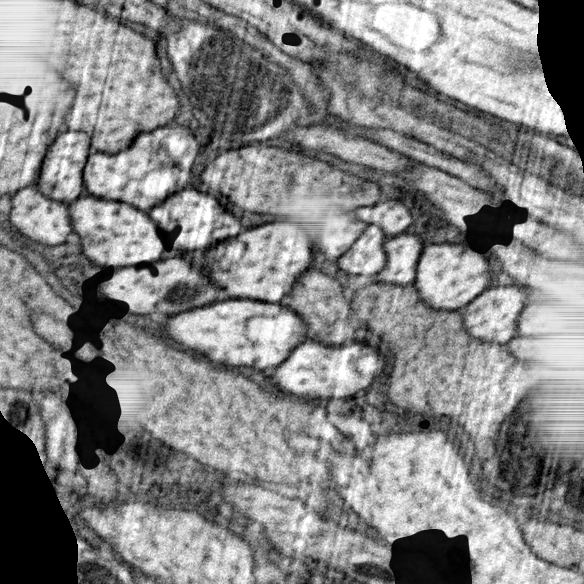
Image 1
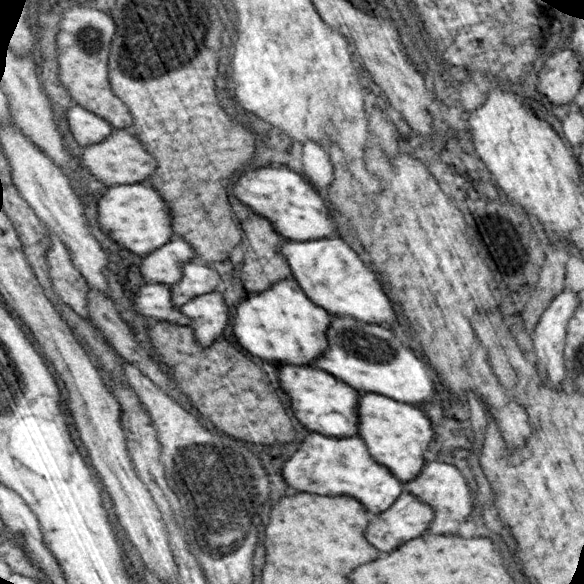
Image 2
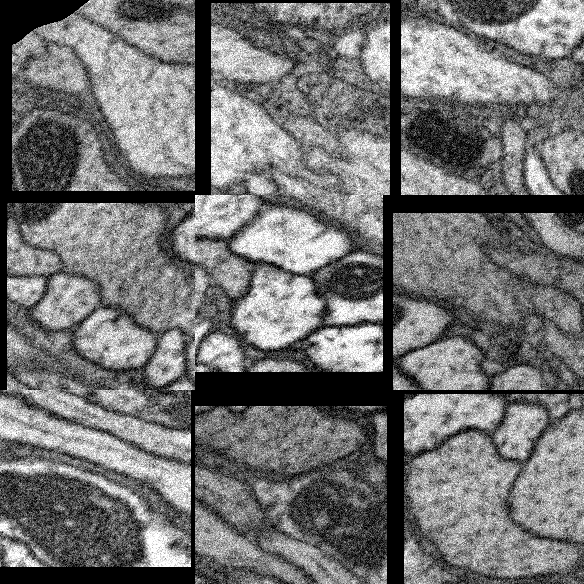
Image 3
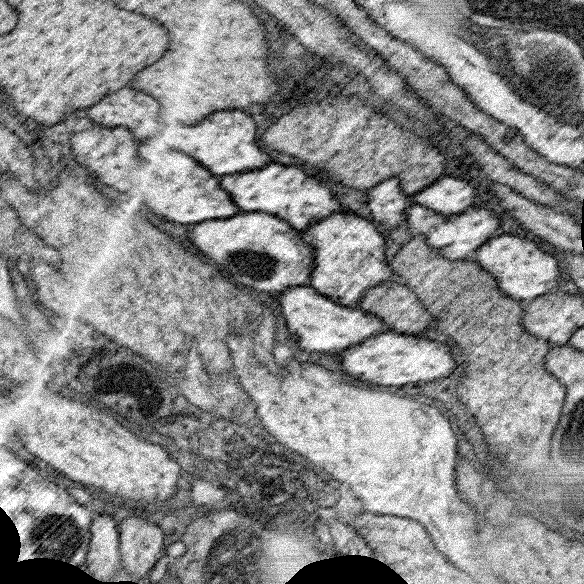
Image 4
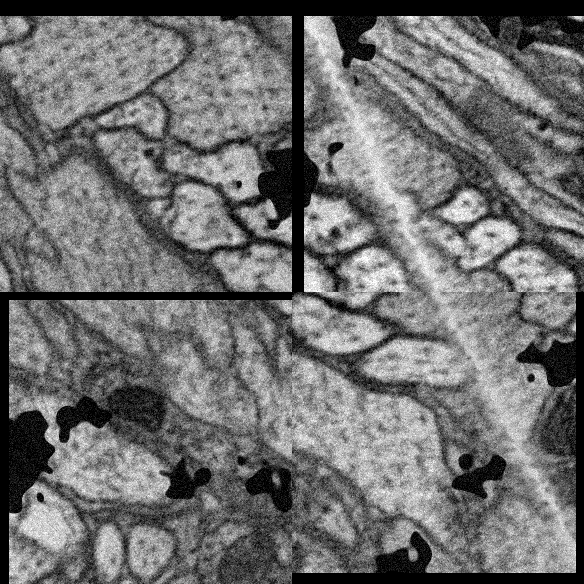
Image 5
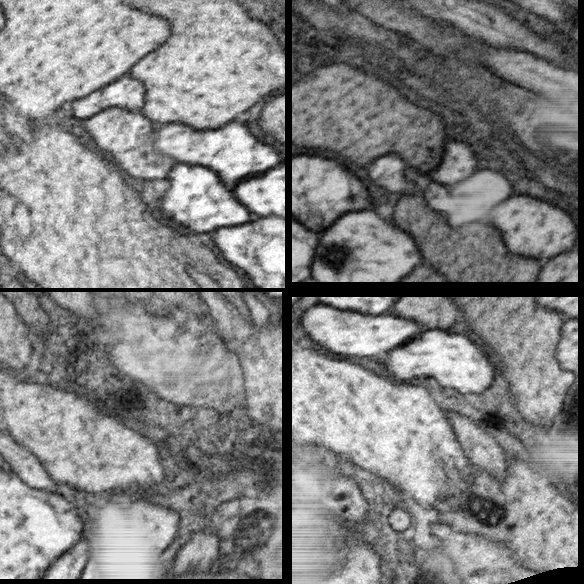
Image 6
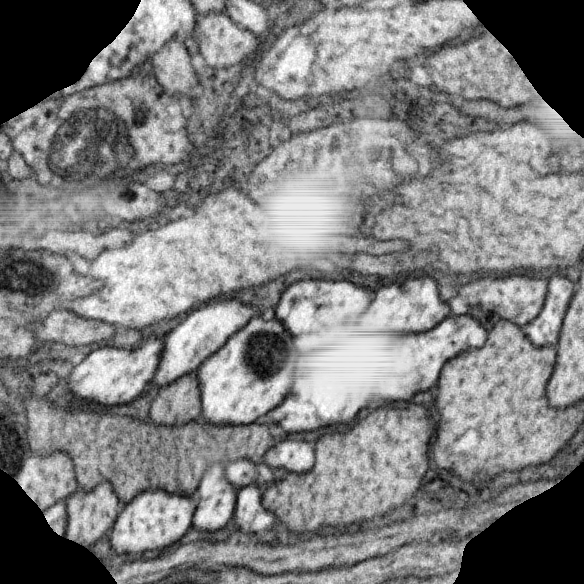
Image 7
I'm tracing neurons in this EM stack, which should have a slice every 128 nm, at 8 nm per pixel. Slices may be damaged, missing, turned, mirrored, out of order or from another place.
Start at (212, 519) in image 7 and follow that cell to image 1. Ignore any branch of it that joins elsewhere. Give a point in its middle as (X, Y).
(403, 251)

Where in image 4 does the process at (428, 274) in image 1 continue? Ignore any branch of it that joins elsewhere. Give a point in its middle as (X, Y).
(524, 270)

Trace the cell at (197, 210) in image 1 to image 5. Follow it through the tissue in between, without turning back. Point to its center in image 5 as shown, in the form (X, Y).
(330, 226)

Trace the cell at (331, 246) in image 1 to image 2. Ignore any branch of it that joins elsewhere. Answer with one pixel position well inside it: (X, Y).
(208, 315)

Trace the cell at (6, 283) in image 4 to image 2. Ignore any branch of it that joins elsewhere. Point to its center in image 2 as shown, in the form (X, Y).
(548, 338)

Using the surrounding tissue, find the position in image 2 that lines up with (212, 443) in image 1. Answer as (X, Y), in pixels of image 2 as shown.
(443, 211)

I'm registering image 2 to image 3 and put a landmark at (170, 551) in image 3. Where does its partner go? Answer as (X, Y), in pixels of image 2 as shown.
(36, 449)

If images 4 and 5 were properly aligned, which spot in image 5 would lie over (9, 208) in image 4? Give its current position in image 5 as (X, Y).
(15, 220)

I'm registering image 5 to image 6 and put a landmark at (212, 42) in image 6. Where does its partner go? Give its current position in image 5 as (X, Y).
(245, 61)

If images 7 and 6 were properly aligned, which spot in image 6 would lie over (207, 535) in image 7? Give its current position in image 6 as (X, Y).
(518, 170)

